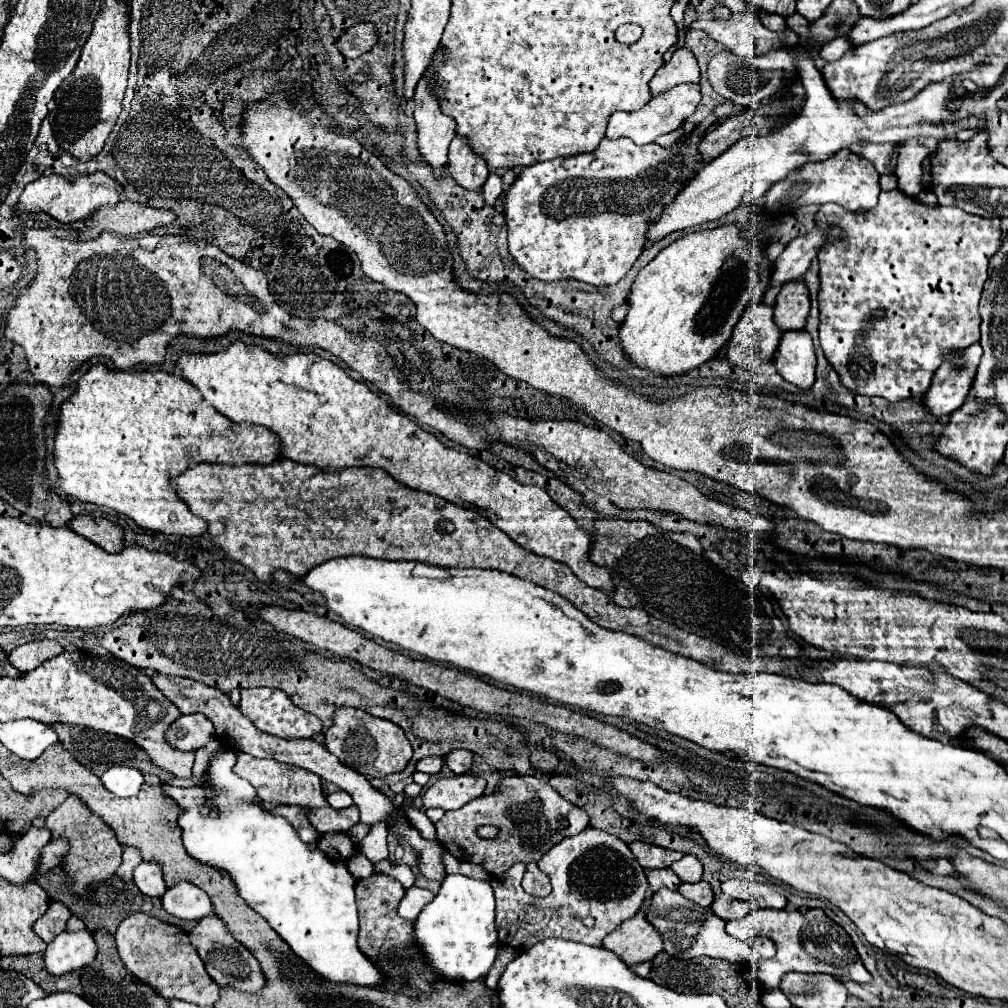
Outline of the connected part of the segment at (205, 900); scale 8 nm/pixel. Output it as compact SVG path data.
M177 883L175 887L167 889L167 893L161 897L161 903L167 913L189 921L215 913L211 899L191 883Z

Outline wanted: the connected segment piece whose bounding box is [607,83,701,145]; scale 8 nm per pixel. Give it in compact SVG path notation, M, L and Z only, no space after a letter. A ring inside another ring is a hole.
M693 83L675 85L669 91L657 95L657 105L645 105L637 111L631 111L631 113L613 113L609 119L609 125L607 125L607 139L629 137L637 145L653 143L659 135L665 135L665 133L679 129L685 123L685 119L695 111L699 101L701 101L699 85L693 85Z

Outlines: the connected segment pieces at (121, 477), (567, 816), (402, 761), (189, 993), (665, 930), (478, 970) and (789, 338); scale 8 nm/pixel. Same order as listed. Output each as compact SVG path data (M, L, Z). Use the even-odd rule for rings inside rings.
M103 363L91 365L91 369L77 383L77 391L71 401L61 405L61 423L55 437L55 467L59 471L59 487L79 501L111 507L131 517L141 529L201 537L207 533L207 521L197 519L185 501L177 495L173 477L199 465L199 463L223 463L223 465L271 465L281 457L279 437L265 427L239 425L217 413L201 393L183 377L165 371L109 371Z
M511 775L501 781L499 791L481 795L469 801L465 807L447 811L437 821L437 841L459 861L481 865L489 875L505 873L513 863L525 861L527 873L523 877L523 889L533 897L545 897L551 893L551 883L535 863L537 859L563 841L567 835L577 835L589 827L589 815L563 799L545 779L531 775ZM479 825L493 825L499 829L495 839L481 839L477 835Z
M343 707L343 711L337 711L333 717L333 727L325 733L325 747L337 755L341 763L355 767L355 771L367 779L401 773L413 755L413 749L401 727L385 719L365 715L365 711L353 711L353 707Z
M133 913L119 925L117 933L119 959L123 961L127 973L155 989L165 999L181 999L201 1007L213 1007L219 999L219 987L207 975L195 947L183 929L175 925L161 923L145 913Z
M661 887L657 893L651 893L647 897L649 907L645 909L645 919L657 929L657 933L663 937L663 947L669 955L681 957L681 959L693 959L699 955L707 957L719 957L729 961L751 961L753 951L749 943L743 943L735 937L731 937L725 931L725 921L713 915L709 909L703 909L695 905L693 901L685 899L679 891L671 891L667 887Z
M447 875L439 895L421 911L421 915L415 921L415 939L419 943L419 947L425 951L425 955L429 957L429 963L441 971L441 975L445 979L451 981L475 981L483 975L487 975L487 971L491 969L496 957L499 944L497 939L497 931L487 929L483 925L487 925L487 921L495 921L495 897L493 897L493 887L489 883L489 879L485 881L477 881L465 875Z
M805 331L785 333L775 353L777 373L801 391L809 391L815 383L815 353L811 337Z

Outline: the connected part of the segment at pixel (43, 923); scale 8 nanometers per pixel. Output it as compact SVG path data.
M53 901L51 905L49 905L49 909L45 911L45 915L41 917L41 919L37 919L37 923L35 923L35 933L45 941L45 943L49 943L49 941L53 941L59 933L63 933L65 931L65 923L67 923L67 919L71 917L71 911L63 905L63 903L57 903L57 901Z

